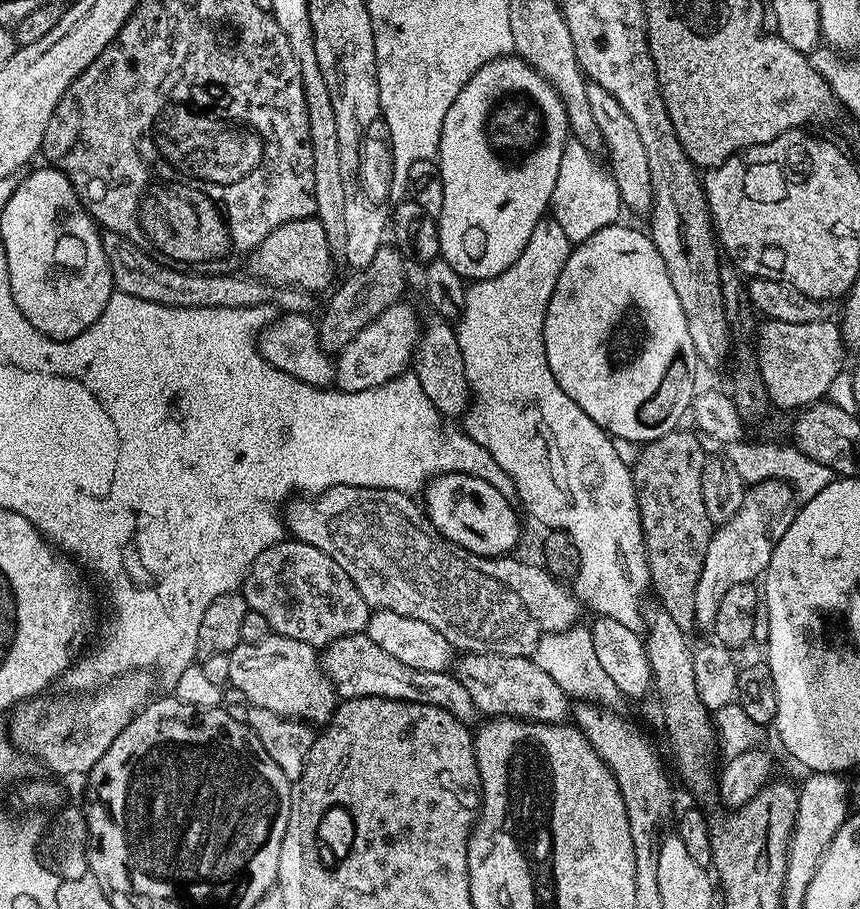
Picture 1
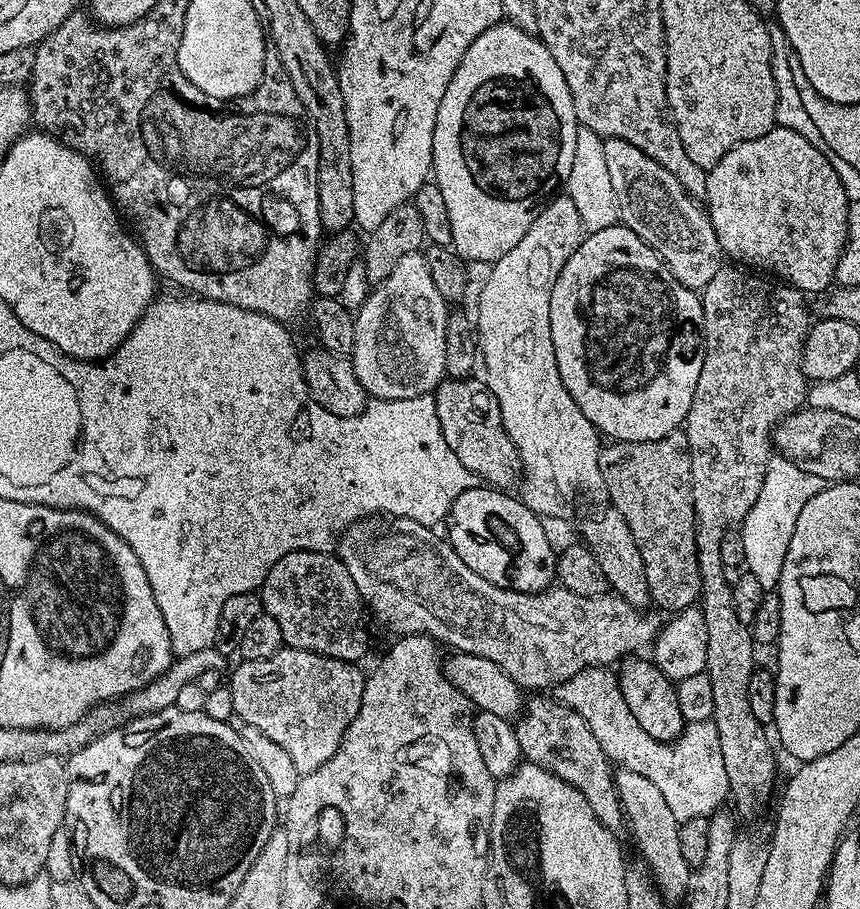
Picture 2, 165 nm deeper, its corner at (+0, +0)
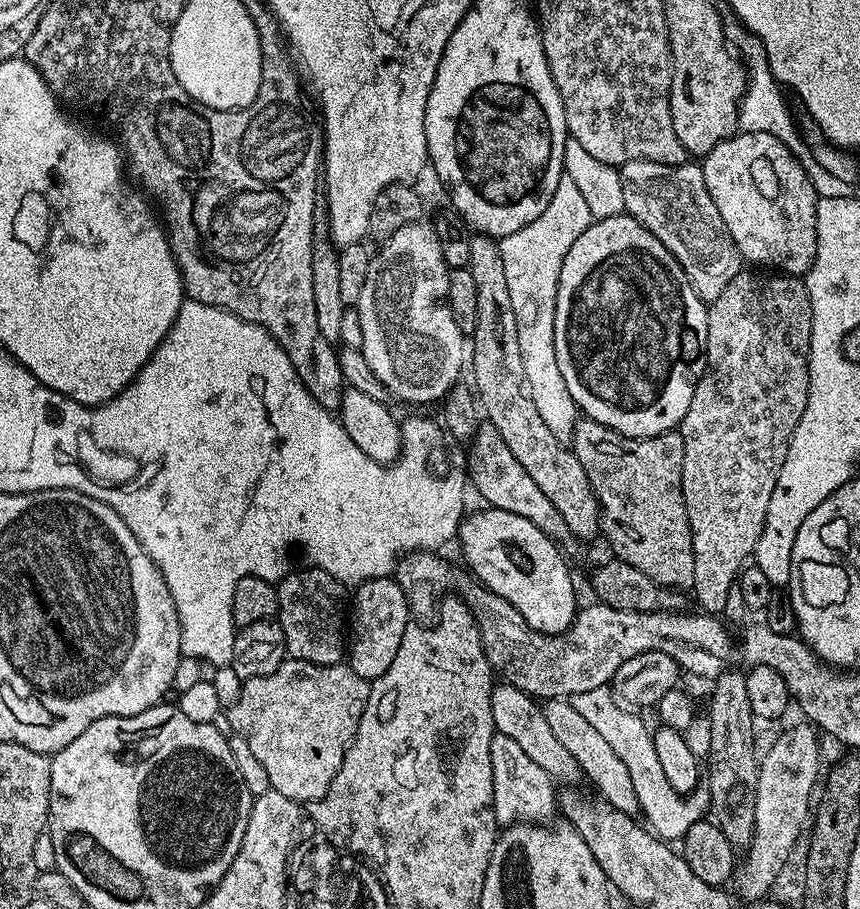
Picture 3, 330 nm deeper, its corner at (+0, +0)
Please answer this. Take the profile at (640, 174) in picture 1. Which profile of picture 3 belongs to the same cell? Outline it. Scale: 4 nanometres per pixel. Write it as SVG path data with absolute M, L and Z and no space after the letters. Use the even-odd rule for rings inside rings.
M628 160L619 165L618 171L622 178L624 212L634 217L646 230L650 230L650 234L654 234L654 238L658 238L658 242L662 242L662 246L666 246L666 250L674 254L698 298L711 302L718 298L718 294L722 294L730 278L736 275L741 267L742 257L736 251L734 238L730 238L730 230L726 230L726 222L722 222L722 214L718 214L718 206L714 206L714 198L710 198L710 190L706 190L704 169L699 163L695 163L670 166L649 160Z

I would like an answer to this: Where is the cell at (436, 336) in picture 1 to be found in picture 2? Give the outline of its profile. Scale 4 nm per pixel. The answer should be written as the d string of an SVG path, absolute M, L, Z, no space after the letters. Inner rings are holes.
M446 378L436 387L436 413L442 426L442 438L446 438L450 450L458 454L462 466L475 474L477 481L493 488L512 490L522 476L520 455L510 434L506 434L498 398L494 398L483 379L474 379Z

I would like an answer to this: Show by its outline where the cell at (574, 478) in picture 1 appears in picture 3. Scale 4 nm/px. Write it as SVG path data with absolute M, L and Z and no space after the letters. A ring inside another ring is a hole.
M563 175L558 182L558 190L554 190L554 198L550 198L550 206L530 222L530 226L522 226L522 230L514 230L514 234L503 237L499 241L502 254L502 266L506 266L506 286L510 286L510 302L514 306L514 318L518 318L518 346L522 346L522 366L526 370L526 382L534 402L538 406L538 414L542 414L542 422L550 426L550 434L567 441L576 431L578 409L574 398L570 398L570 390L562 379L562 370L558 370L558 358L554 354L554 310L558 298L558 278L562 270L562 262L566 254L570 254L570 246L593 223L589 208L578 190L578 186L569 176Z

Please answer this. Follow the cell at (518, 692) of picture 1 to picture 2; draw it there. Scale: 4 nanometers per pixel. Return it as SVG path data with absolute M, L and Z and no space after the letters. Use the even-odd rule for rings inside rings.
M536 694L532 701L527 701L526 711L515 721L514 727L521 757L529 764L537 764L550 770L562 782L574 786L590 802L590 808L610 829L619 829L622 824L622 809L616 793L616 778L613 765L608 756L598 746L598 738L590 731L590 726L570 706L548 694Z

